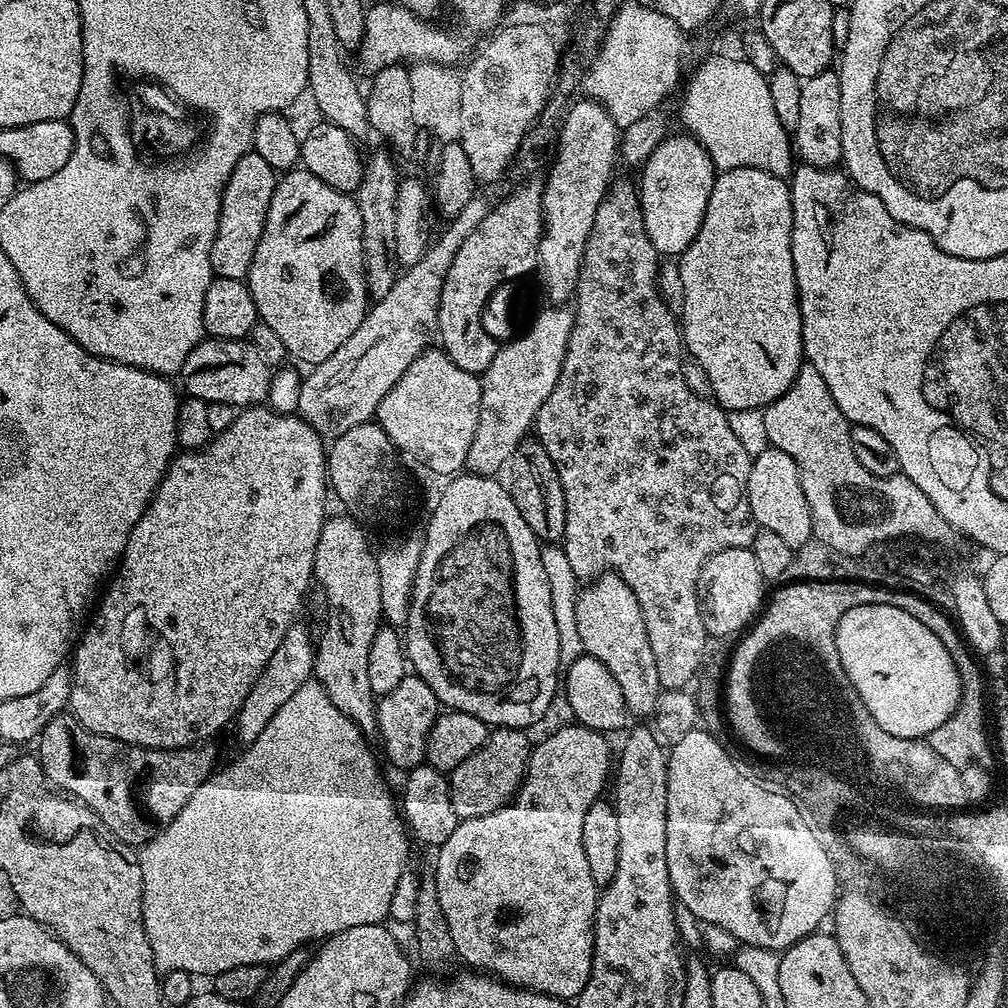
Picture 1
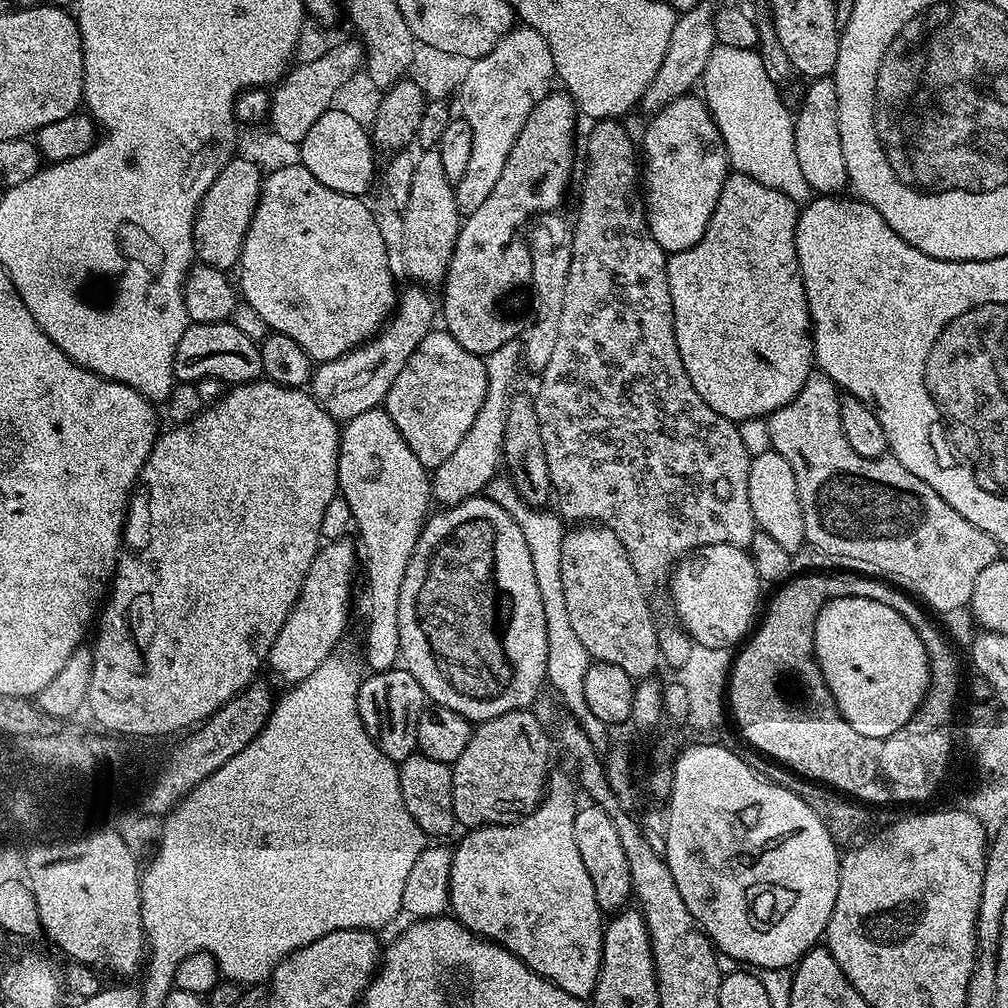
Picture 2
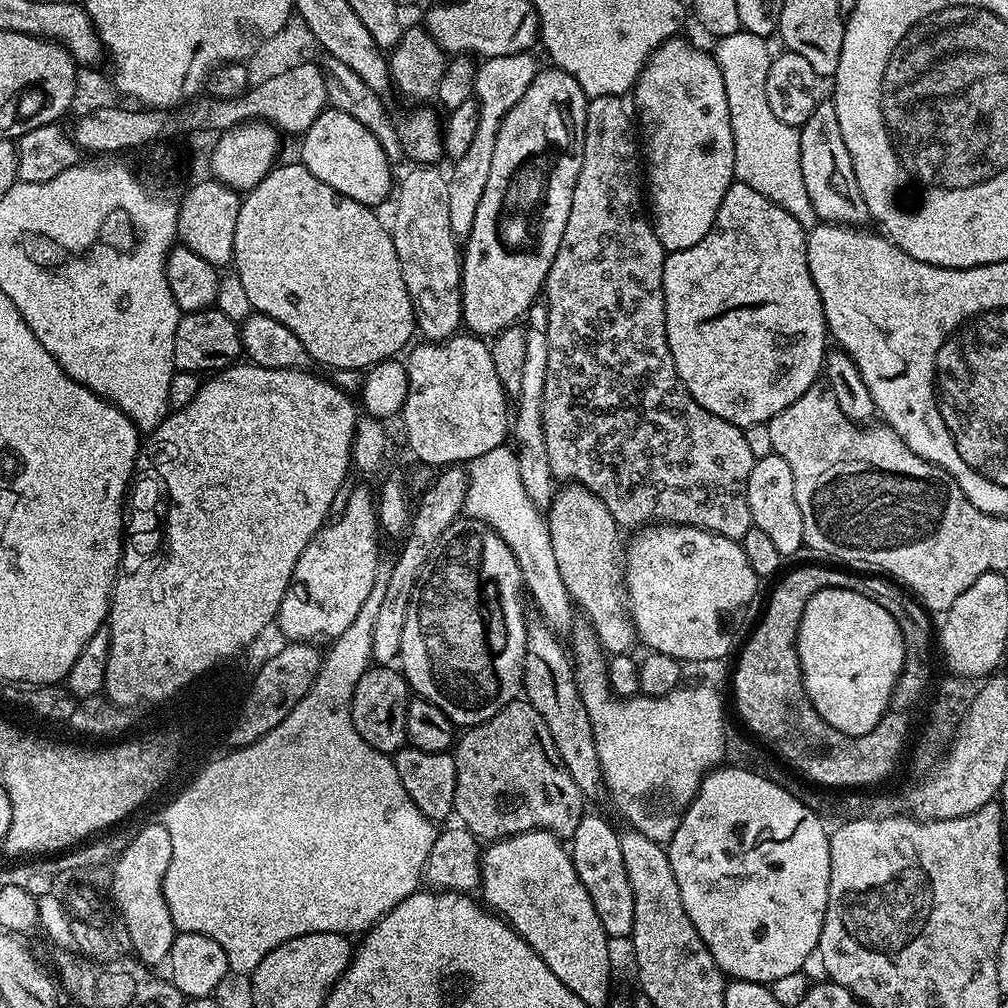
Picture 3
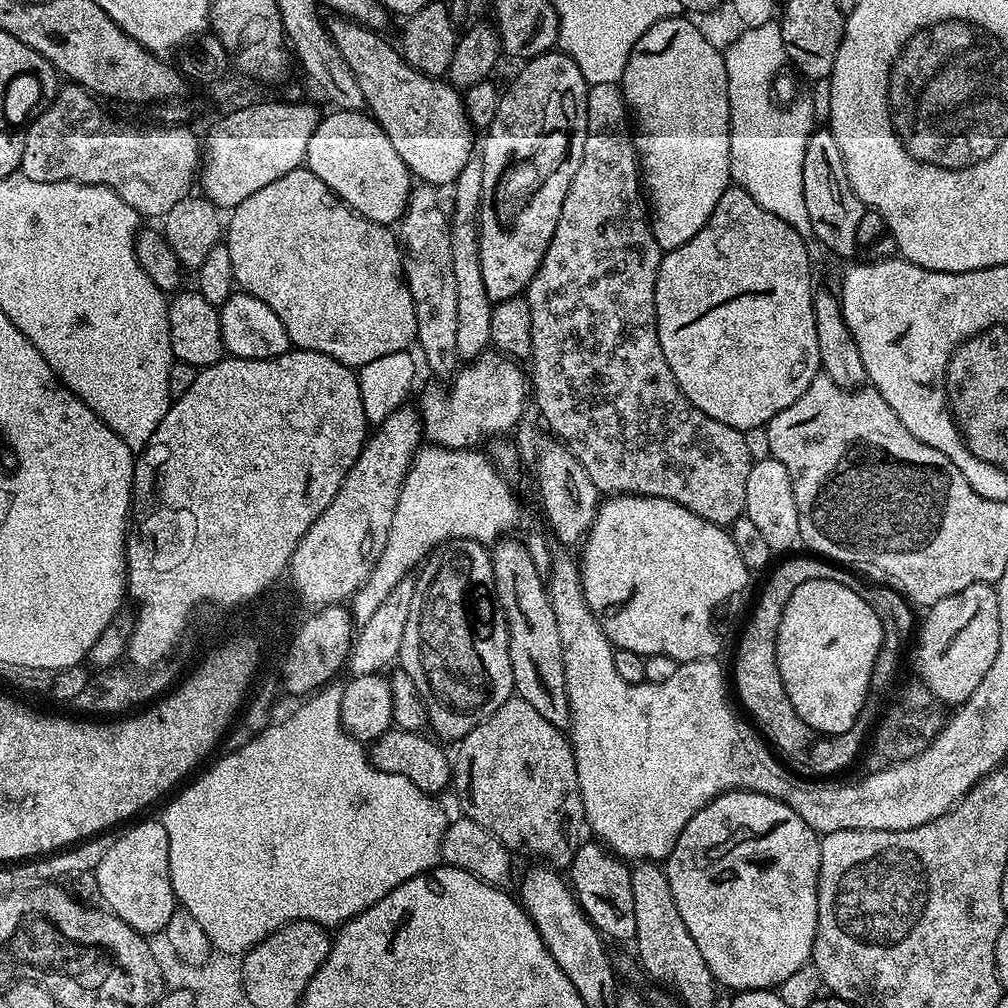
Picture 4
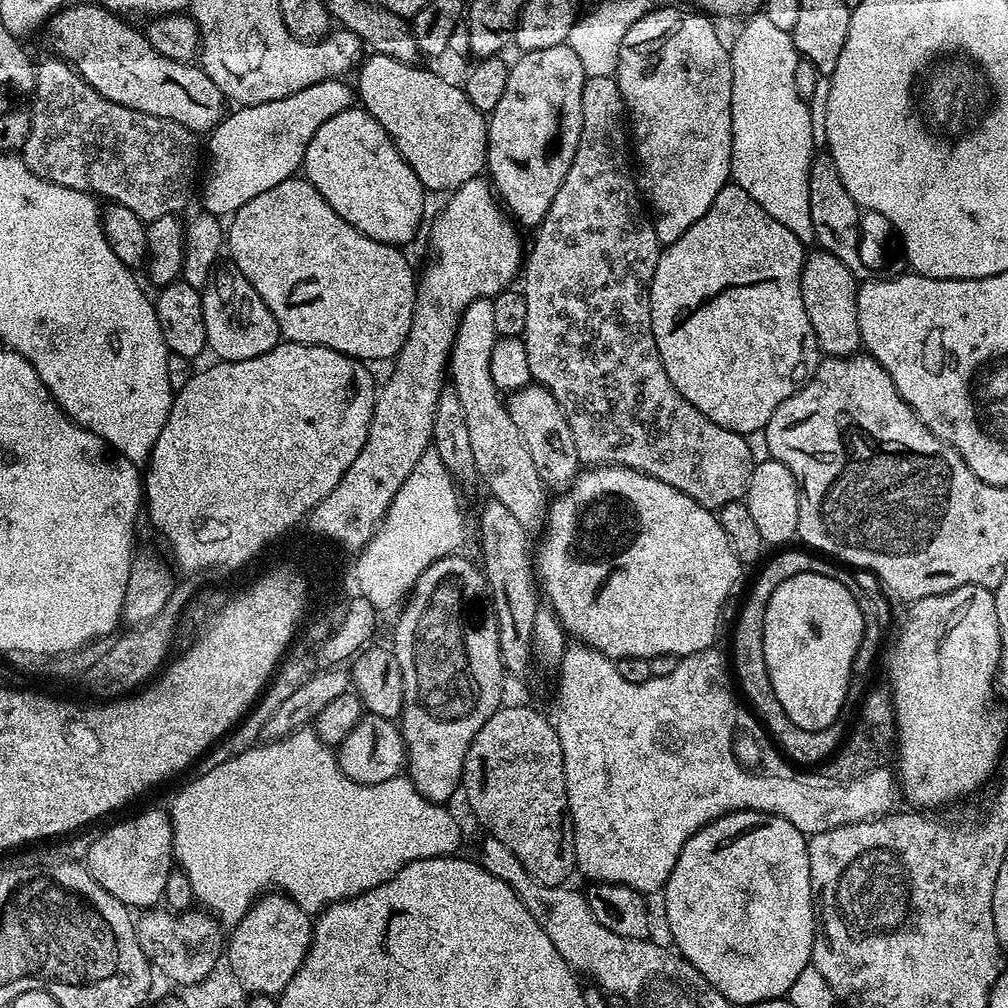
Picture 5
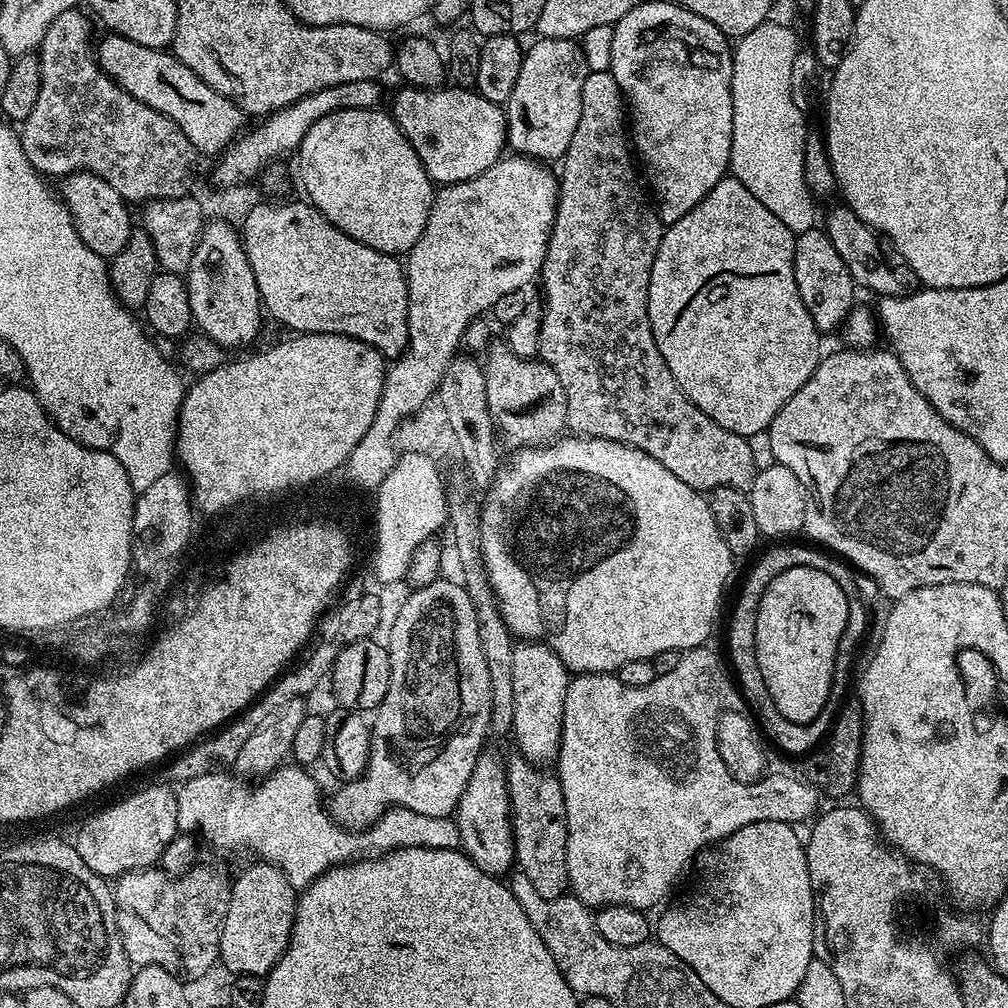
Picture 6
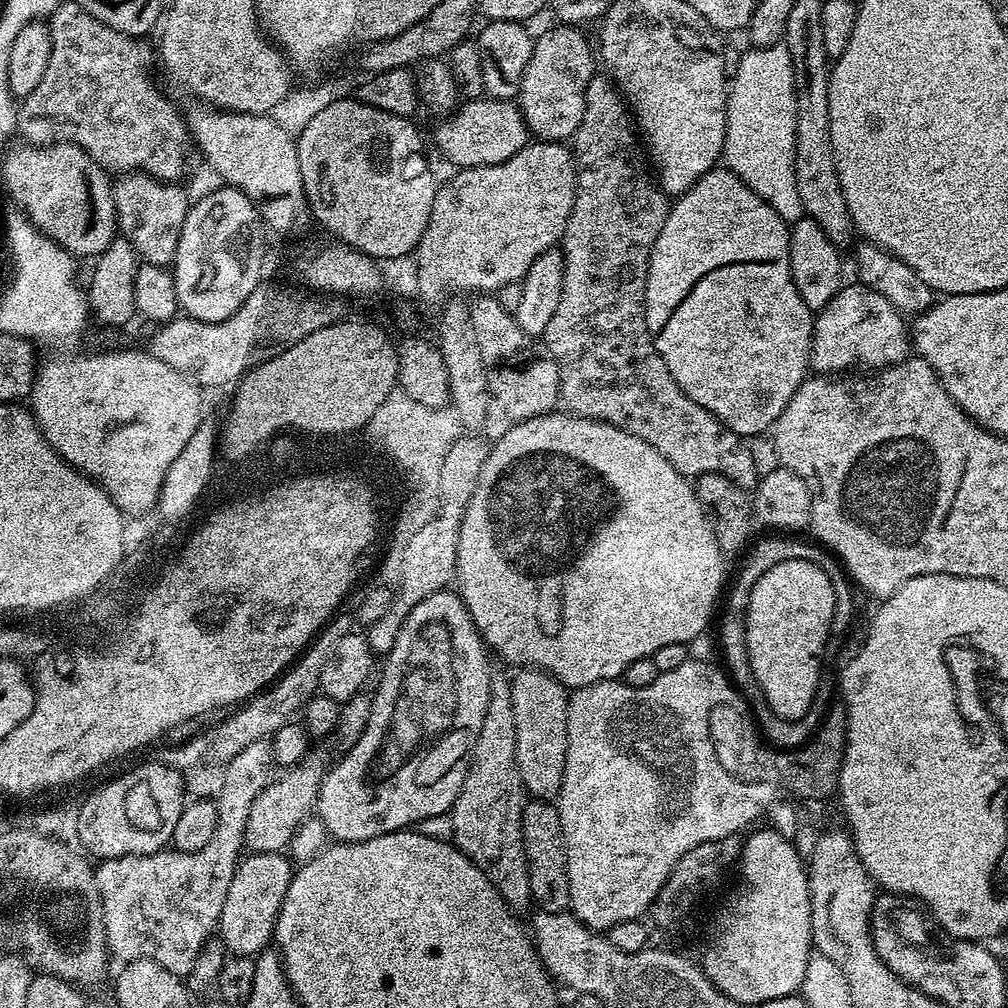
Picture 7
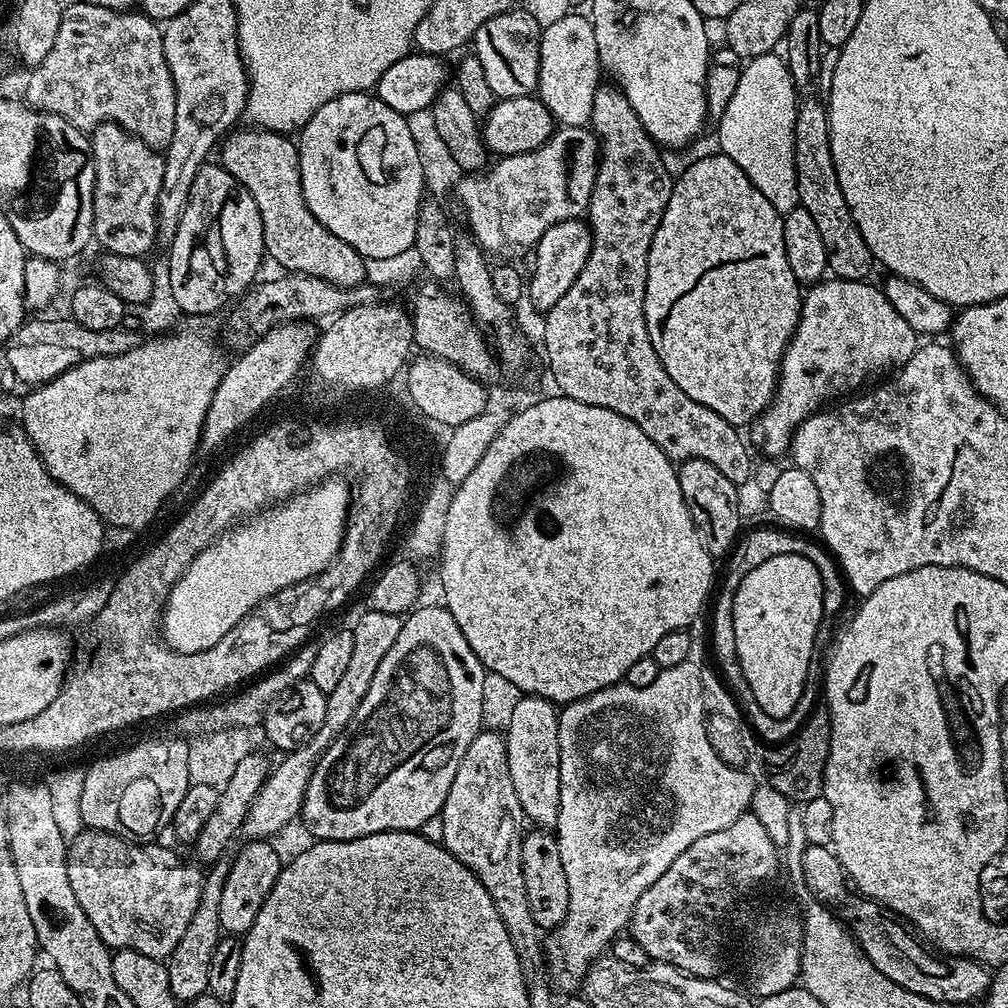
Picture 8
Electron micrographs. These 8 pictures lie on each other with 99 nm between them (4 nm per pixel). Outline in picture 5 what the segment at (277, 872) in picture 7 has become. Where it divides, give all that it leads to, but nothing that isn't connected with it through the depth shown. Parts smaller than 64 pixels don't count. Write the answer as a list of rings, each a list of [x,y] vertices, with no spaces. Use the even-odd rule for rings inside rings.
[[[268,890],[257,896],[243,918],[226,936],[227,968],[232,972],[243,991],[253,996],[266,994],[279,997],[280,992],[286,990],[290,978],[294,978],[298,966],[302,966],[302,962],[306,958],[308,947],[312,941],[313,923],[313,917],[304,912],[302,906],[298,906],[288,895],[279,890]]]

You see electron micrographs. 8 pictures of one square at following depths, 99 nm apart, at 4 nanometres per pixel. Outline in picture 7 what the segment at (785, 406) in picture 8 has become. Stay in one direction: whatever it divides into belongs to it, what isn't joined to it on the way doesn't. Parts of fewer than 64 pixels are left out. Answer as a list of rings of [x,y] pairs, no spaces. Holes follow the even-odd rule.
[[[859,282],[841,287],[840,293],[826,307],[815,313],[812,325],[812,359],[810,368],[816,374],[836,374],[839,368],[883,370],[901,364],[910,356],[910,328],[905,317],[882,294],[864,287]]]

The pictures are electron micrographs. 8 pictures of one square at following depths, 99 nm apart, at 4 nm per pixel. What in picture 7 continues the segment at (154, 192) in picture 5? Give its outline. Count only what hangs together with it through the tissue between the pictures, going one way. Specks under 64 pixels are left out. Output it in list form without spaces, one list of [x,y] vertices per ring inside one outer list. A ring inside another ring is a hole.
[[[62,2],[50,17],[52,49],[50,66],[34,94],[23,97],[18,108],[18,132],[27,143],[51,146],[61,138],[76,144],[109,174],[145,172],[156,180],[179,181],[184,172],[184,155],[190,152],[185,117],[164,97],[152,77],[154,48],[144,38],[127,36],[94,18],[75,2]]]

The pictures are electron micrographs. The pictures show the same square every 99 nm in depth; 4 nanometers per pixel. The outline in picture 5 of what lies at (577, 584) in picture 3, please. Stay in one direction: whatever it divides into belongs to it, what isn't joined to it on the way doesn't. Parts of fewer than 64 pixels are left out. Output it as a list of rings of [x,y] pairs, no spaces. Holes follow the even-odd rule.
[[[533,382],[528,387],[511,393],[507,397],[506,407],[510,418],[514,418],[514,426],[522,430],[522,438],[530,449],[530,458],[534,458],[534,466],[545,489],[567,489],[576,479],[582,465],[574,446],[574,434],[570,434],[570,422],[566,422],[566,414],[562,406],[558,406],[558,398],[554,398],[550,389]]]

